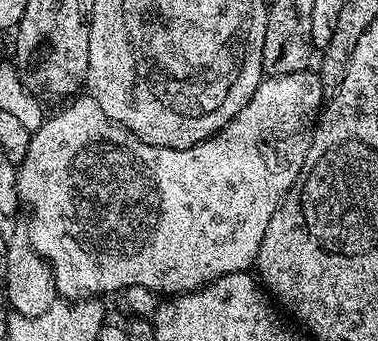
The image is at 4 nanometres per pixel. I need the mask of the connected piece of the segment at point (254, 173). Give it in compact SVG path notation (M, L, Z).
M307 68L300 72L292 72L291 74L285 74L284 76L266 76L263 77L261 84L256 88L256 92L252 96L252 100L248 100L248 104L244 104L244 108L240 108L240 112L234 117L232 122L229 122L222 130L217 134L213 134L211 138L206 138L200 144L196 144L192 148L184 148L183 150L173 150L172 148L160 148L159 146L153 146L148 144L144 140L140 140L135 136L131 130L125 130L120 124L116 124L108 116L104 116L104 108L100 108L100 104L96 104L96 100L89 96L78 96L73 99L69 104L63 108L59 114L54 114L45 119L40 129L33 131L30 136L30 143L28 144L28 156L24 156L24 160L18 166L18 197L21 205L30 209L30 218L34 221L34 234L32 233L32 241L34 249L38 251L39 256L44 261L50 264L50 270L54 274L56 280L56 288L59 295L66 300L90 300L95 296L102 296L98 294L110 294L113 290L122 290L125 286L143 286L143 291L149 292L154 296L177 296L180 294L190 294L194 290L199 290L201 286L209 286L218 278L223 278L229 274L240 274L249 271L251 267L258 261L258 253L260 252L260 244L264 240L264 232L268 232L268 224L272 220L272 216L278 211L278 205L286 199L287 192L294 186L294 181L298 179L298 173L302 170L304 160L308 156L308 148L310 142L314 138L315 125L324 109L324 87L321 77L317 73L313 74L313 69Z

